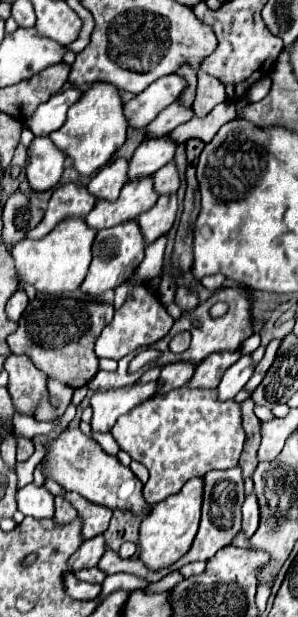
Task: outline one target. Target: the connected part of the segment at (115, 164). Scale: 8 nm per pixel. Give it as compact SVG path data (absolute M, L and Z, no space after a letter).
M114 159L106 167L102 167L88 183L88 191L96 199L116 201L120 195L120 189L126 183L126 159Z

